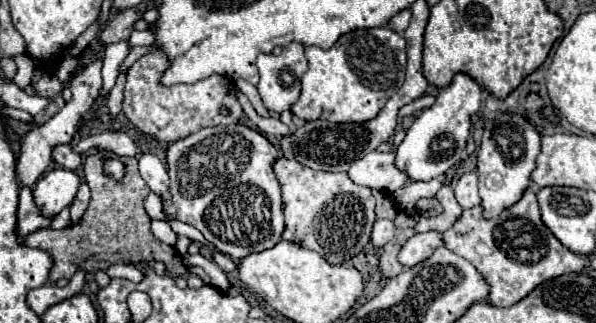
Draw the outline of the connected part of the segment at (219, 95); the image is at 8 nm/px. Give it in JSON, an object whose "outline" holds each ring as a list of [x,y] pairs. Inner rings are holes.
{"outline":[[[150,52],[144,54],[140,60],[132,64],[128,70],[128,80],[124,88],[122,112],[128,116],[128,120],[140,128],[144,134],[160,140],[160,142],[176,142],[180,138],[186,138],[192,132],[198,132],[206,126],[218,126],[218,124],[236,124],[242,116],[240,102],[234,94],[228,94],[232,88],[230,80],[226,76],[210,76],[196,84],[176,84],[176,86],[162,86],[158,84],[162,72],[168,68],[168,58],[164,52]],[[226,108],[228,114],[222,114],[220,110]]]}

